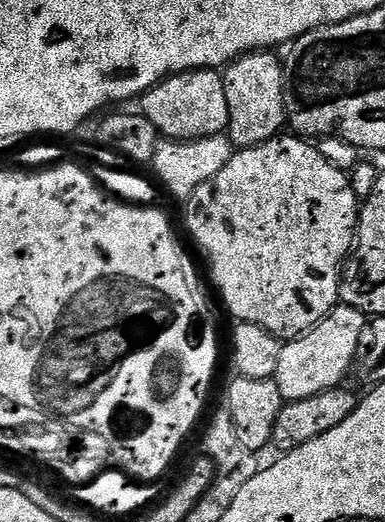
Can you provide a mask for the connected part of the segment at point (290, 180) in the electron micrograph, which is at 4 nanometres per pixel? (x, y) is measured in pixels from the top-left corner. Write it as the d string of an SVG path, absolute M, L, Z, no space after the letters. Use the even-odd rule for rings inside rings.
M281 134L253 148L239 149L218 175L210 178L210 182L202 182L202 186L194 190L194 194L188 197L183 208L184 220L188 223L188 232L196 239L197 246L208 255L208 260L212 263L212 280L216 283L216 288L220 291L220 296L224 299L229 314L233 316L233 321L262 326L262 330L287 342L309 332L318 322L322 322L322 318L331 314L337 304L341 303L342 271L340 272L340 267L343 266L344 259L347 256L349 259L353 251L361 205L352 189L349 173L338 170L338 166L326 162L326 158L322 158L320 149L315 143L296 134Z

